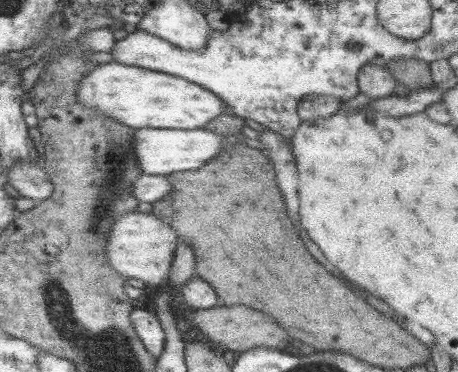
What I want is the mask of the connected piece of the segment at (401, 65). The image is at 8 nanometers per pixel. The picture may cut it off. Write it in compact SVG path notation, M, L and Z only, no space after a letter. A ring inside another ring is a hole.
M409 58L406 61L393 60L393 62L387 62L386 68L391 71L396 84L403 84L409 92L429 90L435 86L428 64L415 60L415 58Z

